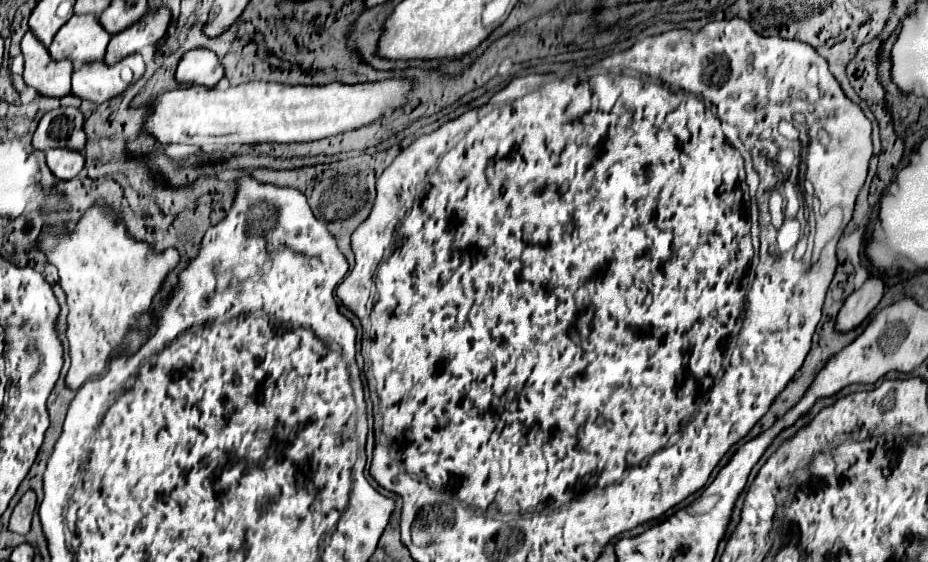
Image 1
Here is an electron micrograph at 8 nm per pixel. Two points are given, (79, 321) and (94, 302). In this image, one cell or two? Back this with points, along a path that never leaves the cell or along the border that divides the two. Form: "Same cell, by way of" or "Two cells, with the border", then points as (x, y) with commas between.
Same cell, by way of (88, 307)

